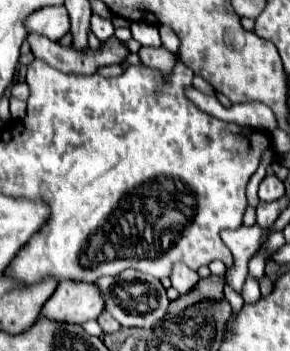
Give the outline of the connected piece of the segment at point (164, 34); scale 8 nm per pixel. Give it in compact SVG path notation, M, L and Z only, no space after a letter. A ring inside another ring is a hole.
M161 25L161 27L159 27L159 33L161 33L163 47L165 47L165 49L169 49L169 51L173 51L173 53L177 53L177 49L179 49L179 39L177 39L175 31L173 31L171 27Z

